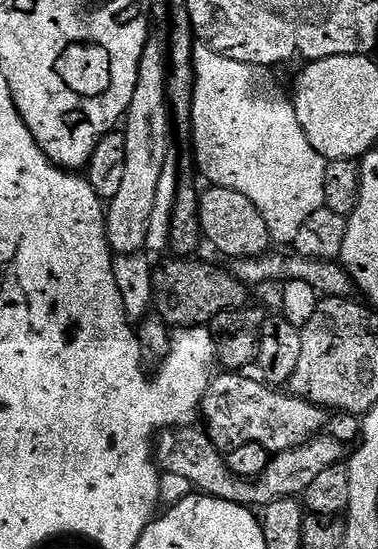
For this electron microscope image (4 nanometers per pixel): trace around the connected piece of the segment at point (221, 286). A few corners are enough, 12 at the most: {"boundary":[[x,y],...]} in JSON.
{"boundary":[[197,259],[153,270],[153,309],[174,330],[246,308],[228,268]]}

